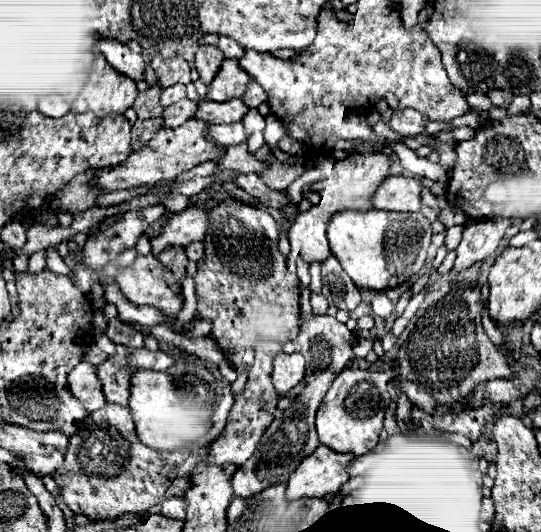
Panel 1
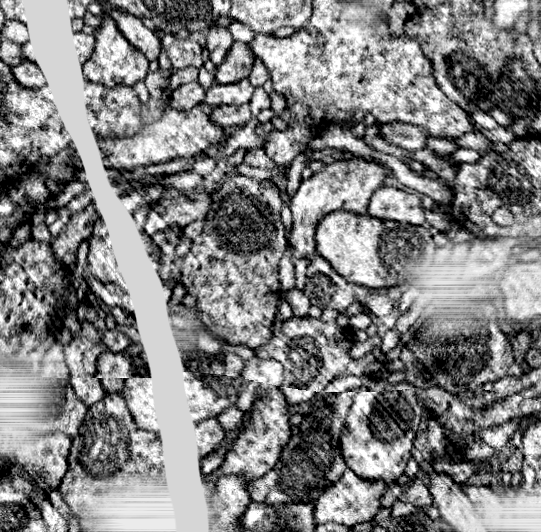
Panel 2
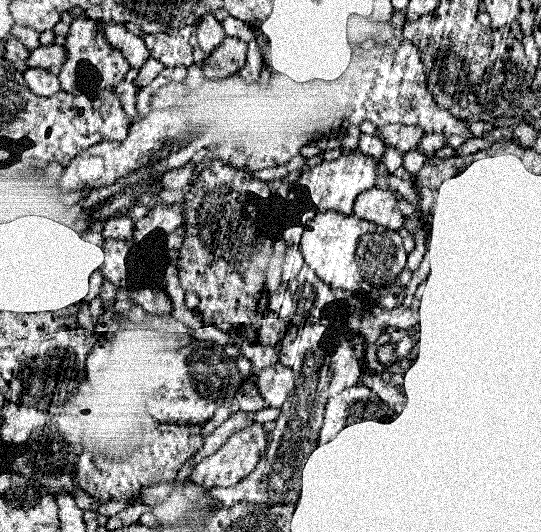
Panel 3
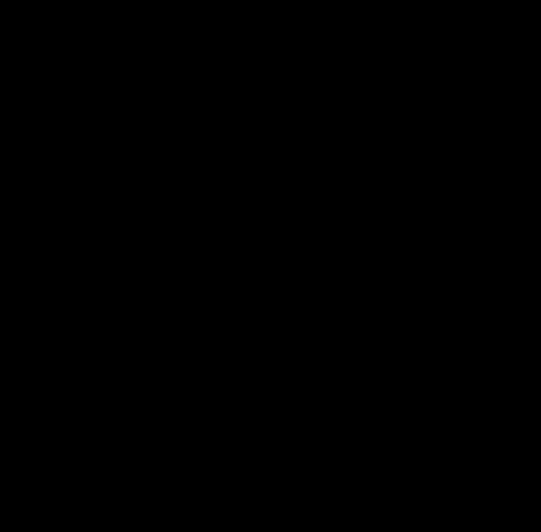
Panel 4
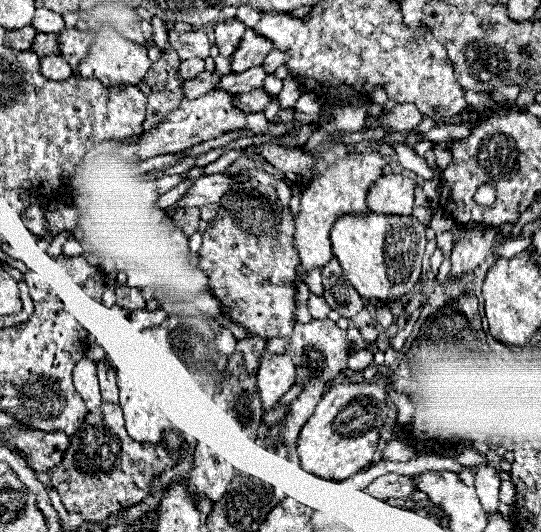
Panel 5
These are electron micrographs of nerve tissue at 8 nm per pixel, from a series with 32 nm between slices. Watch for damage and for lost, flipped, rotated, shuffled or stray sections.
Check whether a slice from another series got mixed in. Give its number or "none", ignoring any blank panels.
none

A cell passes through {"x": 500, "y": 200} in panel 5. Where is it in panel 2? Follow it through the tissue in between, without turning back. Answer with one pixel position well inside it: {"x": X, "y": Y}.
{"x": 538, "y": 185}

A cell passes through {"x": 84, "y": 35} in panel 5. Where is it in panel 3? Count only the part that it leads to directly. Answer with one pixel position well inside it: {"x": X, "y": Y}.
{"x": 51, "y": 58}

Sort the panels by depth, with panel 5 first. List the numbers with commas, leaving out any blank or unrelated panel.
5, 1, 2, 3

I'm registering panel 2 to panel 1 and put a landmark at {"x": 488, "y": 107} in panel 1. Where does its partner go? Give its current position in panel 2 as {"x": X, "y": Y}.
{"x": 490, "y": 127}

